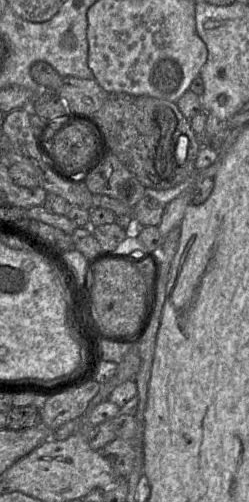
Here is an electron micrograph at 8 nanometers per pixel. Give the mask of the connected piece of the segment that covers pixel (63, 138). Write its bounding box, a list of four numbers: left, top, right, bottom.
[43,121,99,173]

